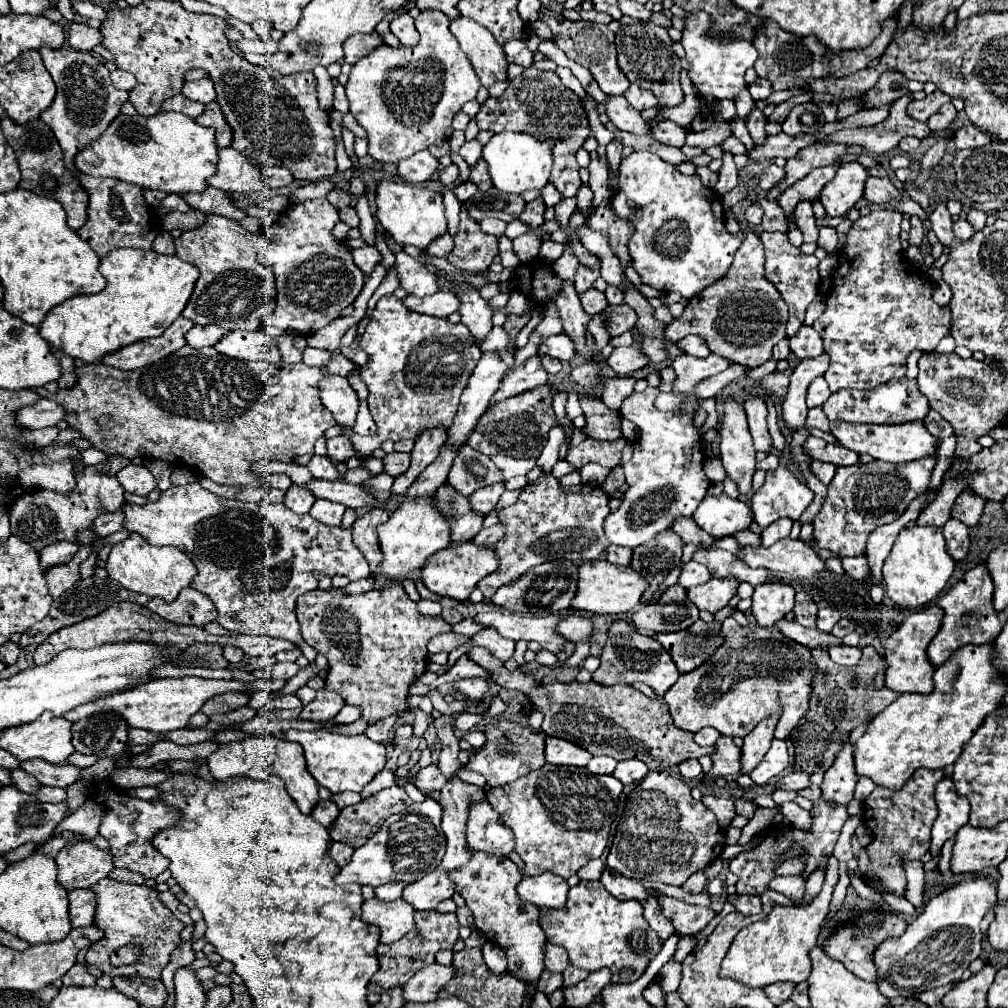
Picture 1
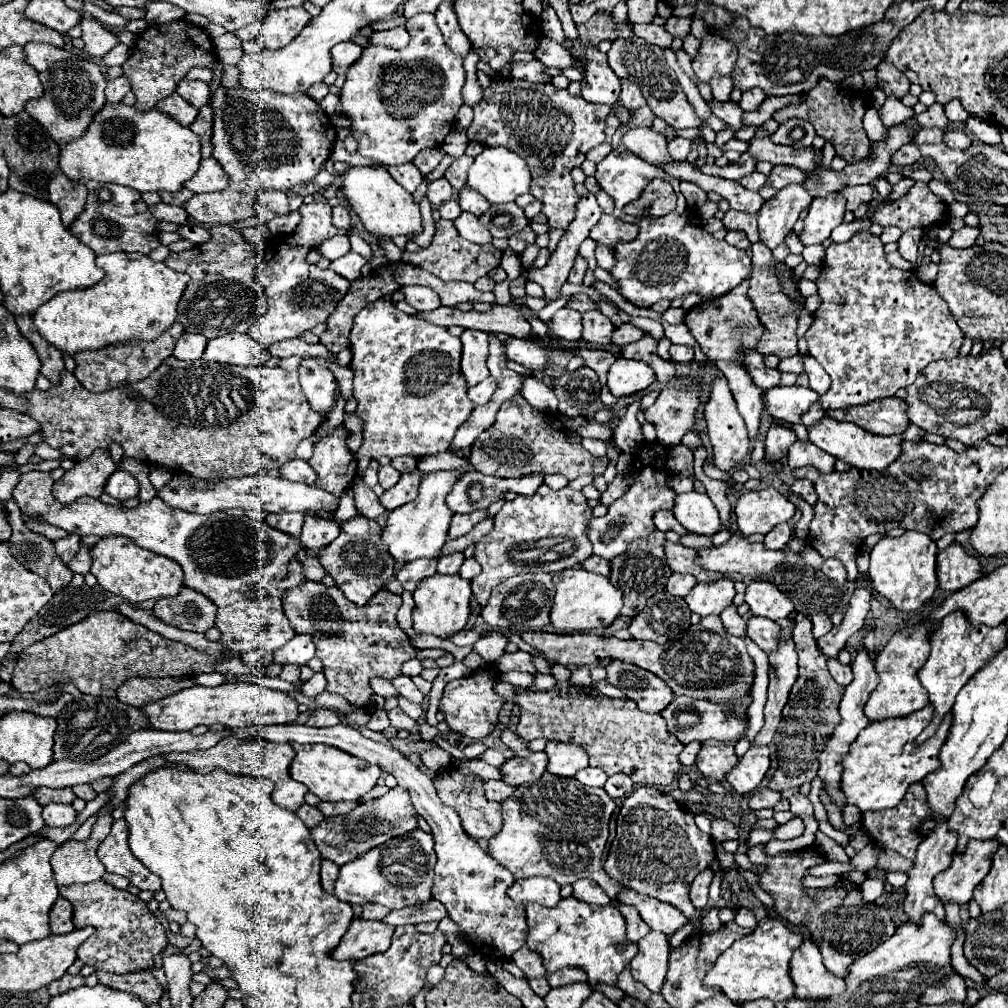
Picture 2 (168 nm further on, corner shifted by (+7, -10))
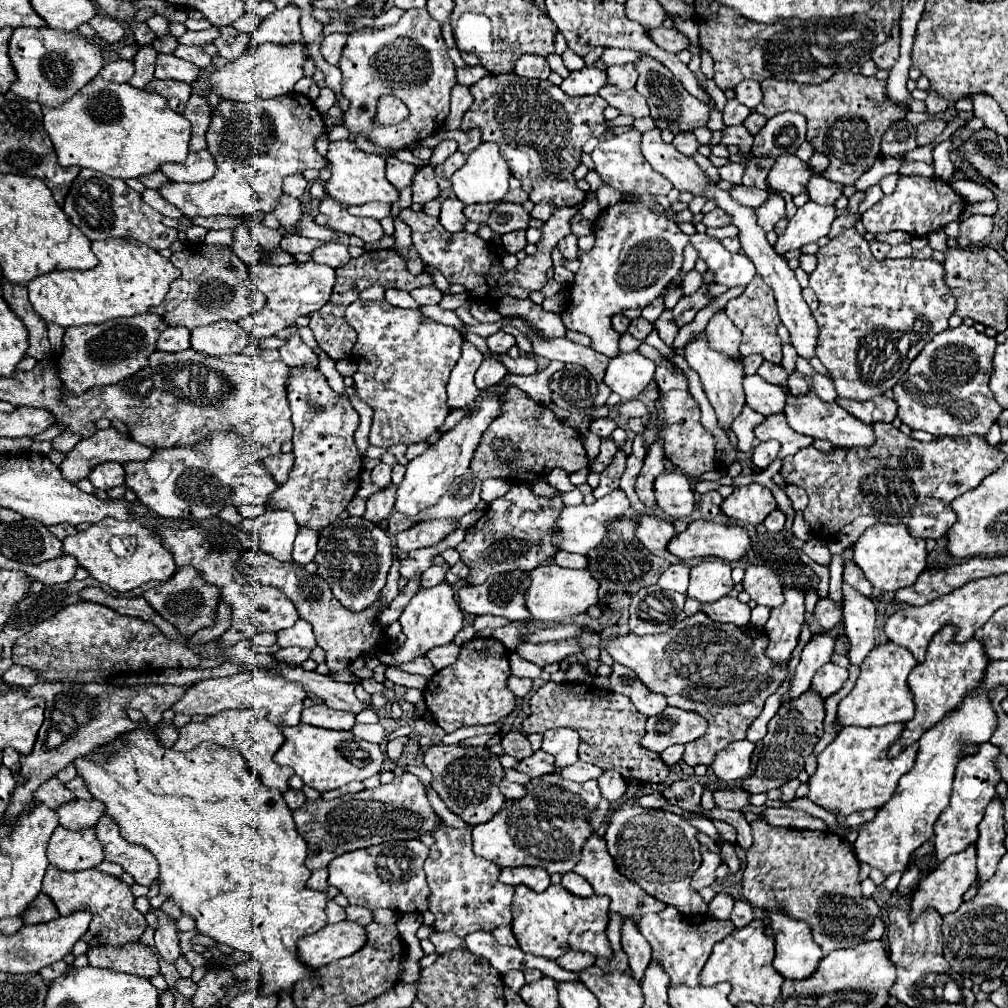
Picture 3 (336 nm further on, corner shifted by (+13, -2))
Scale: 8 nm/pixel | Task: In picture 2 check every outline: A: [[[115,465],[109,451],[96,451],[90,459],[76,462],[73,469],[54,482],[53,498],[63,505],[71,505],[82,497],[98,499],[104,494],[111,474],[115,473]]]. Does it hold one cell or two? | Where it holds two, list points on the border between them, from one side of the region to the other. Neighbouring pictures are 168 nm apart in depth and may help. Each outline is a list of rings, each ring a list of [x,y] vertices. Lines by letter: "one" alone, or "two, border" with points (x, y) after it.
A: one

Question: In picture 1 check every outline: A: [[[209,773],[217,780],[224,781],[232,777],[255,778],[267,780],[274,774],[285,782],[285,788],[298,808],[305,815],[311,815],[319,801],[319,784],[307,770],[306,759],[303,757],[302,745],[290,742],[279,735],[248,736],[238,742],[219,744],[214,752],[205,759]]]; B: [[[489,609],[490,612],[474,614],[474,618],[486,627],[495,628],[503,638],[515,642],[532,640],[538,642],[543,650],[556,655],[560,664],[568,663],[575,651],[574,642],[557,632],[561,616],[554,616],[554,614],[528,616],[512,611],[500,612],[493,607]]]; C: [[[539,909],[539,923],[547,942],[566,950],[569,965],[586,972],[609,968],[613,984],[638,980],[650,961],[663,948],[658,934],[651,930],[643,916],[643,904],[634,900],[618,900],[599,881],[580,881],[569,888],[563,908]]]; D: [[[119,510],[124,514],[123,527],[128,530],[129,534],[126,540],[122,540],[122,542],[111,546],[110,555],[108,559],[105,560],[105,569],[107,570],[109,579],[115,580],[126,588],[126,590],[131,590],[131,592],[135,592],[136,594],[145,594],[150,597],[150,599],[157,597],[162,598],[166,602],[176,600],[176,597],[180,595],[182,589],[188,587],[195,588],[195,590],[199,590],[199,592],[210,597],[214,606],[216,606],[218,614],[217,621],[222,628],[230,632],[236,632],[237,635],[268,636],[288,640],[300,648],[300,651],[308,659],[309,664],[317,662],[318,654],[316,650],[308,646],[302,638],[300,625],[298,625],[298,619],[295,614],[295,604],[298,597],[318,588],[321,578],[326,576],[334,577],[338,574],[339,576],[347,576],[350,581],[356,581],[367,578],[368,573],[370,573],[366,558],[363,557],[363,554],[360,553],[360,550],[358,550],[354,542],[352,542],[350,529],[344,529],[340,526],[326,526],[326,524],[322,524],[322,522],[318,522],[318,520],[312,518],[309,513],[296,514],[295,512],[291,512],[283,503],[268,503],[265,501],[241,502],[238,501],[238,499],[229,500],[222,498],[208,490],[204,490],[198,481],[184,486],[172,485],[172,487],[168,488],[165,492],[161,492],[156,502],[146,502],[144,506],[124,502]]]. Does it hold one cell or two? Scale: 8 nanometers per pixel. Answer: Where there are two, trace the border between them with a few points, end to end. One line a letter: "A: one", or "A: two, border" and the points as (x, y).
A: one
B: one
C: one
D: two, border (129, 532), (139, 533), (153, 545), (172, 544), (180, 548), (196, 569), (191, 586)

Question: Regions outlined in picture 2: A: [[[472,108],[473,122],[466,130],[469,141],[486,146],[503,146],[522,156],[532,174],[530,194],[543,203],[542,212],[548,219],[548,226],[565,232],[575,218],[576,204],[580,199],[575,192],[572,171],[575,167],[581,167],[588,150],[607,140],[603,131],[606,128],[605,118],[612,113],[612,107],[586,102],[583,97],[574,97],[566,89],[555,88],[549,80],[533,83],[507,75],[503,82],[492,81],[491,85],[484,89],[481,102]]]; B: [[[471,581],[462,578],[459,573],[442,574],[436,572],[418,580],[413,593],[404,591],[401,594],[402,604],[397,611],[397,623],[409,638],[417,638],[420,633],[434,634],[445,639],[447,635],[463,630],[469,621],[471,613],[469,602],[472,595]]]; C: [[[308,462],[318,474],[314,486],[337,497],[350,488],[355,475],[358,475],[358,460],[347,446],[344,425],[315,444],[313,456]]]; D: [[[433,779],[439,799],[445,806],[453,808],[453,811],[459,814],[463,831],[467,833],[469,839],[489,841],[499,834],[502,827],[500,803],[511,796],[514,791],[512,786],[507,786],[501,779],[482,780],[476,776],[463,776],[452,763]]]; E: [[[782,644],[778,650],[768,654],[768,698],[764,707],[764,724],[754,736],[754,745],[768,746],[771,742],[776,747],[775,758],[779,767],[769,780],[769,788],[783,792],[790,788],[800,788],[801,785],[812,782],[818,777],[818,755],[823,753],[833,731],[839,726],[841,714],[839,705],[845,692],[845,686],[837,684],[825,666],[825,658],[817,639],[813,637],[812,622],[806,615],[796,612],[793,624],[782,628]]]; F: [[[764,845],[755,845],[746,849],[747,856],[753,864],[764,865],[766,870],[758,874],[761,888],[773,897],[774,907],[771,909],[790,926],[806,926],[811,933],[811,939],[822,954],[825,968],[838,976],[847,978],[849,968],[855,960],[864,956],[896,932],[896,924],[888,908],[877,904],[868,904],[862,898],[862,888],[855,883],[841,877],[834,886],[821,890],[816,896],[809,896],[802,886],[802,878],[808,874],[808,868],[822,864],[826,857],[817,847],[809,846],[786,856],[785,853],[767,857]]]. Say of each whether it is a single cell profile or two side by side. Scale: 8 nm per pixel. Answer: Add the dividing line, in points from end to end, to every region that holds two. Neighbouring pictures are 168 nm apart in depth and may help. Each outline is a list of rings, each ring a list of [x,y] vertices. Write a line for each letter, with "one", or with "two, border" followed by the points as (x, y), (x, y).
A: one
B: two, border (412, 593), (412, 625), (420, 632)
C: one
D: two, border (482, 780), (481, 785), (484, 795), (488, 799), (499, 803)
E: two, border (793, 624), (791, 639), (797, 655), (797, 676), (790, 687), (782, 719), (772, 741)
F: one

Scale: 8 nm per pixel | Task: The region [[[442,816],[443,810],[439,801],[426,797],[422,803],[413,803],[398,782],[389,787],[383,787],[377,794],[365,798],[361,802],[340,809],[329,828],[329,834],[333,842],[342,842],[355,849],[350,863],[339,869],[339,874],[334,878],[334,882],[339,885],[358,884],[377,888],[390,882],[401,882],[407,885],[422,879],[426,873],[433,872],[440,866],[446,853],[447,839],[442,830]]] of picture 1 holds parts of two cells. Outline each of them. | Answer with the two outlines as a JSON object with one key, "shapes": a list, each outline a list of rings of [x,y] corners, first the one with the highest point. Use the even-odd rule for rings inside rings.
{"shapes":[[[[398,782],[389,787],[383,787],[377,794],[365,798],[354,805],[340,809],[338,816],[329,828],[331,839],[333,842],[342,842],[355,849],[360,848],[368,838],[378,833],[378,830],[388,817],[401,813],[412,803],[410,796]]],[[[426,797],[422,803],[412,803],[406,810],[399,814],[393,814],[386,819],[382,827],[371,838],[368,838],[364,845],[354,849],[354,854],[350,863],[339,869],[339,874],[334,878],[334,882],[339,885],[358,884],[360,886],[373,886],[377,888],[382,884],[390,882],[401,882],[404,885],[412,884],[426,876],[426,873],[433,872],[440,866],[446,853],[446,835],[442,830],[442,805],[439,801],[434,801],[432,797]]]]}

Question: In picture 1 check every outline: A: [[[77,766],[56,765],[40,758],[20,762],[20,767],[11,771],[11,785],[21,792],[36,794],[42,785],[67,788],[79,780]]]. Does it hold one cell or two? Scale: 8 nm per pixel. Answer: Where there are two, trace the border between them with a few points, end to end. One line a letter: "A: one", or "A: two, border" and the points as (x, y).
A: two, border (19, 767), (31, 773), (43, 784)

